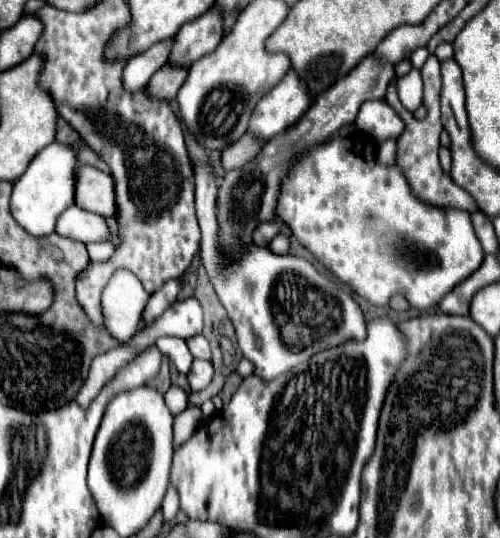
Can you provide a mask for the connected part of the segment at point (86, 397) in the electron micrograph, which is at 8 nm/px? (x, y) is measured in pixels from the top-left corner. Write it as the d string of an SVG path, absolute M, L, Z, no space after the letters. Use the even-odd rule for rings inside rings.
M120 345L118 349L112 349L104 355L98 355L90 367L90 375L86 379L86 383L82 385L82 389L76 395L76 403L80 407L88 407L92 403L92 399L98 395L100 387L106 385L118 371L118 367L124 367L138 351Z

